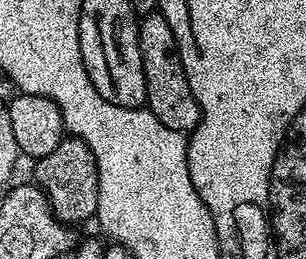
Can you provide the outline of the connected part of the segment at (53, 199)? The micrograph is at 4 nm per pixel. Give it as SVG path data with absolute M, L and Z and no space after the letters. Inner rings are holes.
M64 137L48 157L40 157L33 164L33 182L42 188L46 200L54 210L54 216L67 225L75 225L81 219L93 220L98 214L98 166L92 149L83 139Z

